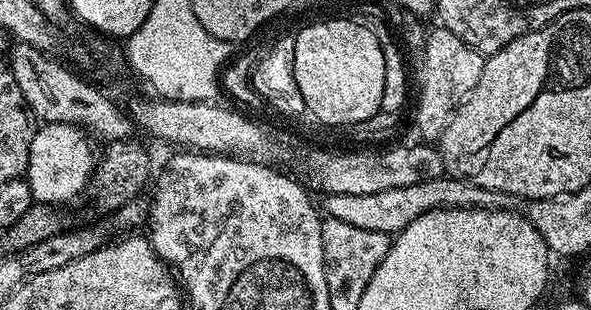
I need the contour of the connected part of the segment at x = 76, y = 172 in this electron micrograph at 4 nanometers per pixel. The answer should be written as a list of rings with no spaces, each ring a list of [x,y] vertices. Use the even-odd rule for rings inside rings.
[[[42,123],[40,127],[34,131],[29,147],[29,190],[36,203],[66,206],[88,189],[95,152],[93,156],[90,137],[76,124]]]

